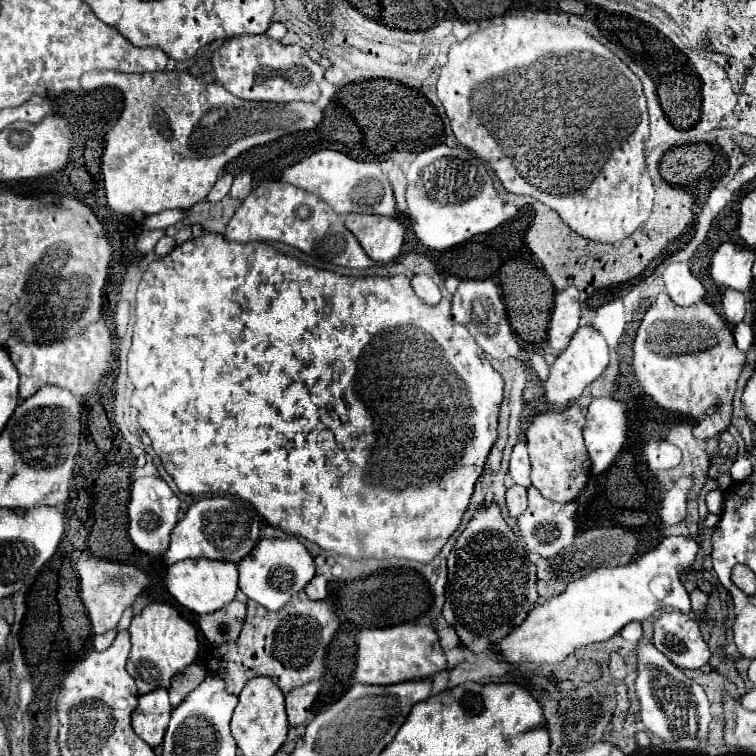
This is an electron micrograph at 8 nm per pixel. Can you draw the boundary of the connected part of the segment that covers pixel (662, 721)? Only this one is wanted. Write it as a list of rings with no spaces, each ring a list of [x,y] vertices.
[[[644,638],[636,646],[636,696],[640,702],[640,718],[642,724],[678,748],[698,748],[698,744],[708,740],[708,726],[710,726],[710,702],[706,698],[704,688],[690,680],[676,664],[672,664],[664,654],[656,650],[652,642]]]

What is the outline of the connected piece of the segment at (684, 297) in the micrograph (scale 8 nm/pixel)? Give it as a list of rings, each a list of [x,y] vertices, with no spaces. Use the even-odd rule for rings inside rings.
[[[676,262],[670,264],[664,270],[664,284],[666,284],[666,292],[672,298],[672,302],[676,302],[678,306],[690,306],[696,304],[704,298],[706,290],[702,286],[702,282],[692,276],[690,268],[686,262]]]

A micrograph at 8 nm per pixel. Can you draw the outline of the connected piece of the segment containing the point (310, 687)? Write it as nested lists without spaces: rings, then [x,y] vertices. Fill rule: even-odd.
[[[313,680],[312,684],[304,684],[286,694],[286,714],[290,726],[308,724],[314,718],[312,708],[322,685],[322,681]]]

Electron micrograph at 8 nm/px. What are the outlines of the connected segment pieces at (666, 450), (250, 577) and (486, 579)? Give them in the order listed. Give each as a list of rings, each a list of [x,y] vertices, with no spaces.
[[[650,440],[644,446],[644,456],[646,462],[650,466],[650,470],[664,470],[664,468],[672,468],[676,464],[680,464],[680,450],[664,440]]]
[[[264,538],[254,550],[238,562],[240,572],[240,590],[260,606],[268,610],[280,610],[296,592],[300,592],[316,574],[316,566],[312,556],[298,540],[280,540],[280,538]]]
[[[496,504],[478,512],[448,556],[448,584],[442,616],[456,628],[462,644],[472,652],[492,652],[492,644],[516,628],[536,604],[536,568],[526,560],[520,538],[502,520]]]

